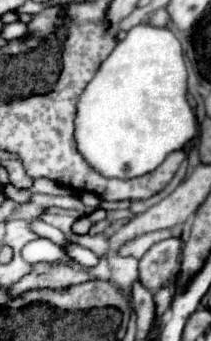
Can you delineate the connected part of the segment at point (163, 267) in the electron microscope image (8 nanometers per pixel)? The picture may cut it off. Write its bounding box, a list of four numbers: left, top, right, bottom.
[139,237,181,291]

